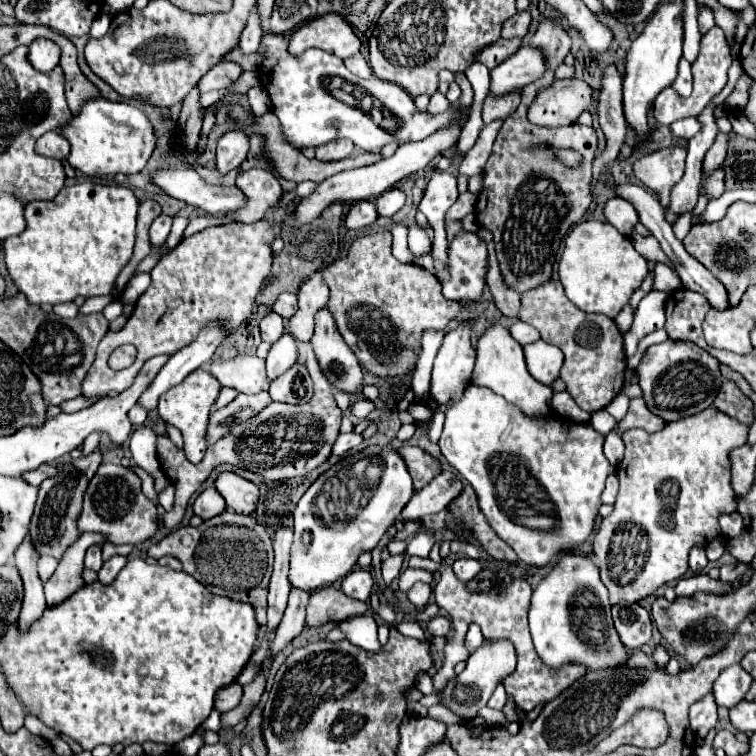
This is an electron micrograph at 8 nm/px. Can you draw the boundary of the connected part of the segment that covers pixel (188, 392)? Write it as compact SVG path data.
M196 369L194 373L190 373L180 385L172 387L168 393L164 393L164 397L160 397L160 405L158 405L158 413L160 413L160 419L176 429L180 429L182 433L185 456L188 457L188 461L192 463L200 463L200 459L204 457L204 451L208 447L206 443L206 425L208 425L208 415L210 415L210 409L218 397L218 391L220 391L220 383L216 377L212 377L208 373L208 369Z

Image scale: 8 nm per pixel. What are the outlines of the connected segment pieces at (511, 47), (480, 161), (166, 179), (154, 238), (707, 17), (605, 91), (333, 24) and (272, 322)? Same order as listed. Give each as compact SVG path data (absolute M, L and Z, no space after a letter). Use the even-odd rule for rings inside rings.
M518 37L518 39L500 39L500 41L496 41L494 45L488 45L488 47L486 47L486 53L482 51L482 53L476 57L476 61L484 63L488 69L494 69L496 65L500 65L500 63L506 61L508 57L512 57L512 55L520 49L520 45L522 45L522 39L520 39L520 37Z
M496 121L496 123L490 123L490 125L484 125L482 131L480 131L480 137L476 141L476 145L464 155L458 171L460 175L466 175L466 177L472 177L472 175L480 175L488 157L490 157L490 151L492 151L492 143L496 139L496 133L500 131L502 127L502 121Z
M158 169L152 173L152 181L162 187L168 195L186 201L188 205L200 207L204 209L208 215L214 217L224 217L224 213L234 213L236 209L242 209L242 205L248 203L248 199L244 197L244 193L240 193L240 189L234 187L224 187L224 185L208 185L200 179L200 175L194 169Z
M158 215L154 219L154 223L150 225L150 243L156 247L162 247L168 233L170 233L170 225L172 225L172 217L168 215Z
M698 7L698 25L700 25L702 33L706 33L708 29L714 27L714 13L710 7Z
M608 65L604 69L602 93L598 97L598 121L606 135L606 149L594 159L592 187L602 179L608 163L618 157L628 133L628 125L622 113L622 75L616 65Z
M328 13L296 29L290 37L288 53L296 57L310 47L318 47L340 59L348 59L360 51L360 39L340 15Z
M270 311L270 313L260 321L260 333L262 333L262 341L266 341L266 343L276 343L276 341L282 337L282 333L284 333L284 319L282 319L278 313Z

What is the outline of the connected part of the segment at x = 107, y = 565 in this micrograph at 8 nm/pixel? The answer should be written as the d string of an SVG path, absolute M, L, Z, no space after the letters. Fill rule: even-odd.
M114 555L114 557L110 557L108 561L104 561L104 565L102 565L102 569L98 571L98 581L102 583L102 585L110 585L114 579L116 579L116 575L120 573L120 569L126 565L126 557L122 557L122 555Z

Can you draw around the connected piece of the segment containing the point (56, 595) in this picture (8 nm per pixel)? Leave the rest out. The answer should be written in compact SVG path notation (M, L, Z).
M82 533L80 539L74 545L70 545L70 549L64 553L58 569L44 583L46 603L50 607L68 599L68 595L76 593L76 589L80 589L84 585L82 575L80 575L82 573L82 559L84 559L86 549L96 543L104 543L104 537L100 537L100 533Z

